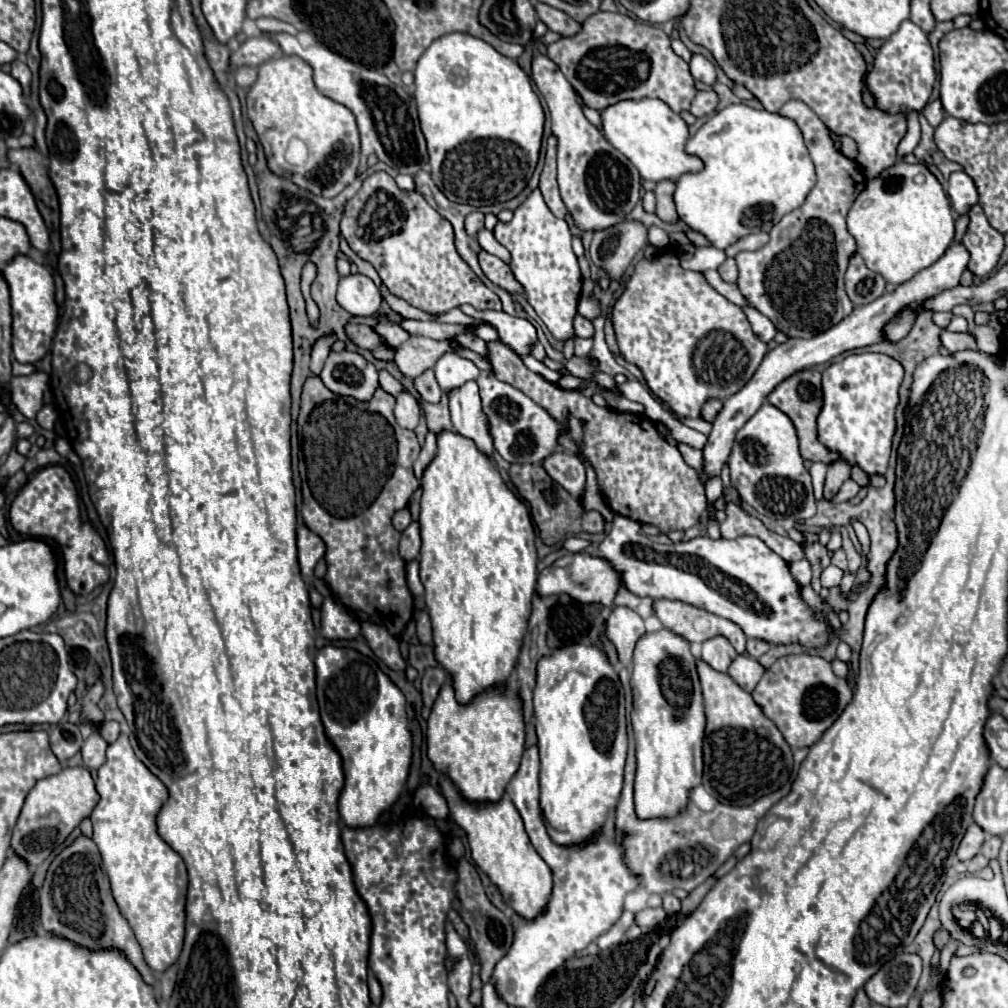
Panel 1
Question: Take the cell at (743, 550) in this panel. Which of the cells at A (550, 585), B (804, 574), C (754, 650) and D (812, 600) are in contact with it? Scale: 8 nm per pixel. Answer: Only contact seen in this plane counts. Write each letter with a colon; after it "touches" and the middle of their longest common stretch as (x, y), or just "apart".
A: touches (614, 568)
B: touches (793, 579)
C: touches (761, 639)
D: touches (806, 602)

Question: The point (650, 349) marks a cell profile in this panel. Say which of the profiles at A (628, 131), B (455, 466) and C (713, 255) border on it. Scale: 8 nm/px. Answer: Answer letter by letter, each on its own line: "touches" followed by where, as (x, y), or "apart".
A: apart
B: apart
C: touches (688, 269)

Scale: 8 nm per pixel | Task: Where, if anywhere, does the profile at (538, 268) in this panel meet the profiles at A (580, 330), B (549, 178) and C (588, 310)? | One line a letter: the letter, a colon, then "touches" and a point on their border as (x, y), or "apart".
A: touches (572, 324)
B: touches (547, 205)
C: touches (577, 304)

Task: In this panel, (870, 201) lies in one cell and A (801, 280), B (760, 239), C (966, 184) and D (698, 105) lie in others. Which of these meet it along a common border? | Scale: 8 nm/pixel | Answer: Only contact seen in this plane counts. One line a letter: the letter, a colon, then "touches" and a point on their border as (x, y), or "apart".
A: touches (847, 214)
B: apart
C: touches (949, 200)
D: apart

